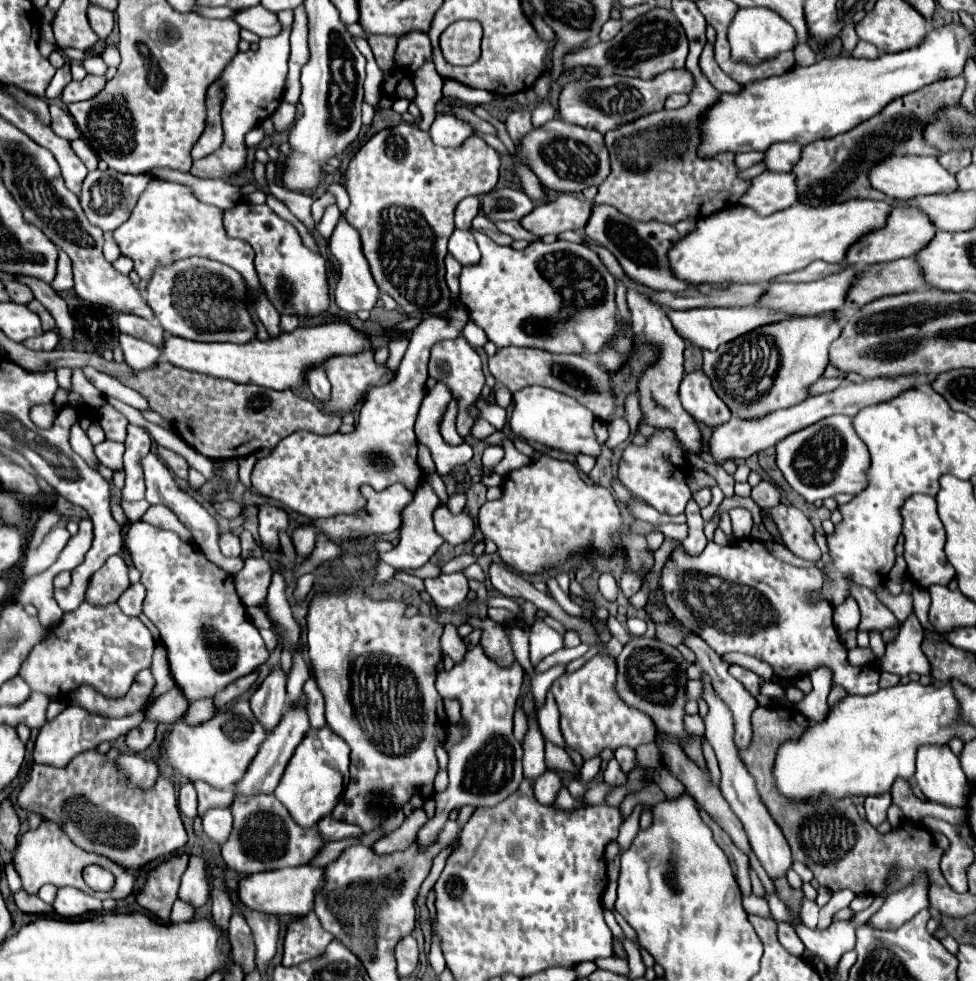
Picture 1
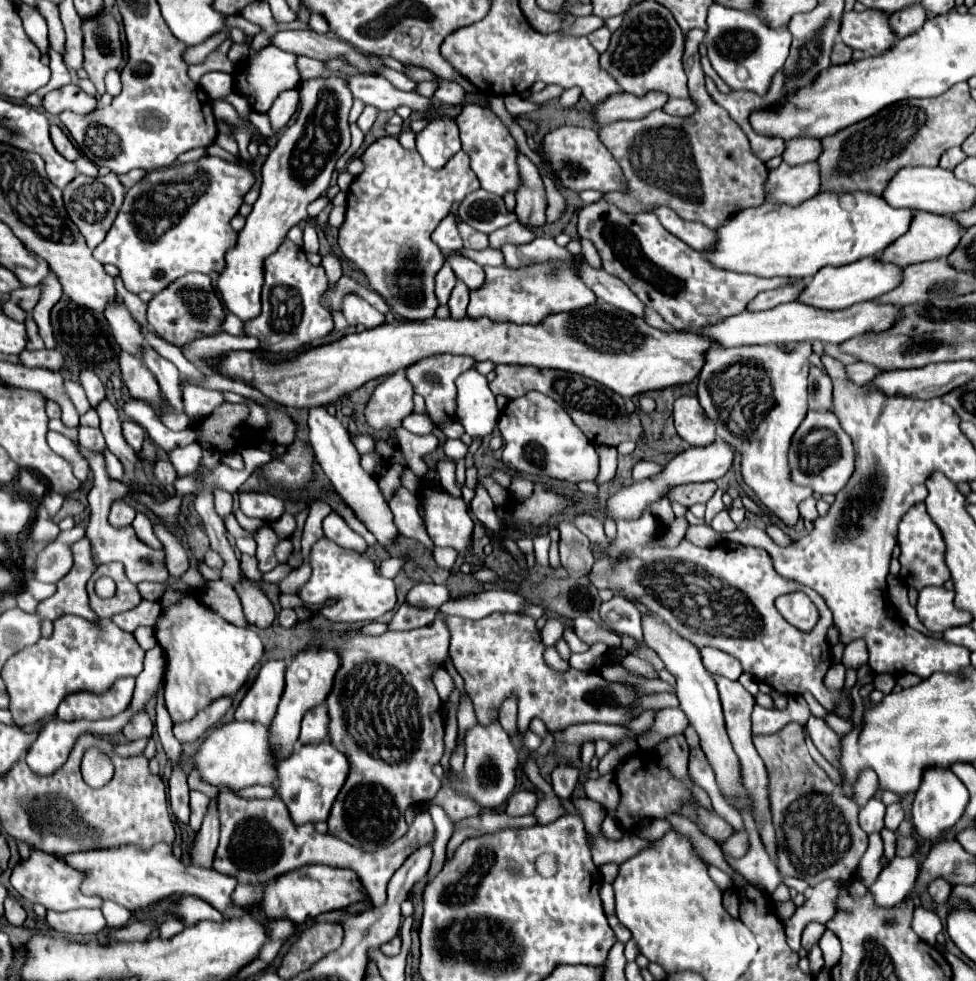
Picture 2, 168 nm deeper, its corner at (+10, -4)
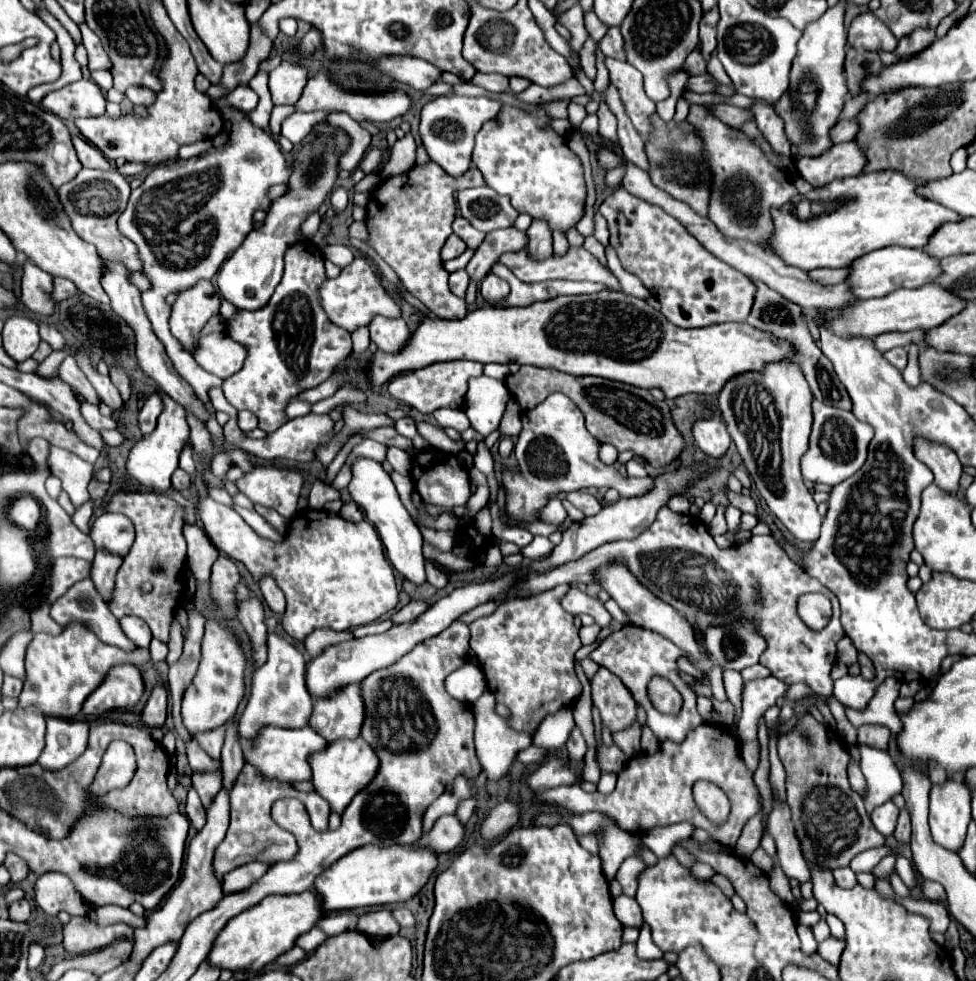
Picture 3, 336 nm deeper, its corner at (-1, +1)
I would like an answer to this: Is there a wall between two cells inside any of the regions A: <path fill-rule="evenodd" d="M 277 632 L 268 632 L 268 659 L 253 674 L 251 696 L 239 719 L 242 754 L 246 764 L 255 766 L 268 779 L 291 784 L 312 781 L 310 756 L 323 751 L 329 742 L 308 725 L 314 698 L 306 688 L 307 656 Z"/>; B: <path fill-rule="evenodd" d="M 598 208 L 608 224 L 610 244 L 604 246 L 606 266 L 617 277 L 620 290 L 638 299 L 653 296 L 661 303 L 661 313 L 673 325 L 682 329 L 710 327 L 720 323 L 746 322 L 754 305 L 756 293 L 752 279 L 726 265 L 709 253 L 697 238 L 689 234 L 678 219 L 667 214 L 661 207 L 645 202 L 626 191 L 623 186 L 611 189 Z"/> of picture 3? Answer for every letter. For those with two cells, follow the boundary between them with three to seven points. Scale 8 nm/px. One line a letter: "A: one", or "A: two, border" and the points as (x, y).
A: two, border (307, 723), (302, 727), (282, 727), (271, 724), (262, 727), (253, 739), (240, 738)
B: two, border (610, 244), (621, 265), (628, 272), (634, 274), (653, 295)

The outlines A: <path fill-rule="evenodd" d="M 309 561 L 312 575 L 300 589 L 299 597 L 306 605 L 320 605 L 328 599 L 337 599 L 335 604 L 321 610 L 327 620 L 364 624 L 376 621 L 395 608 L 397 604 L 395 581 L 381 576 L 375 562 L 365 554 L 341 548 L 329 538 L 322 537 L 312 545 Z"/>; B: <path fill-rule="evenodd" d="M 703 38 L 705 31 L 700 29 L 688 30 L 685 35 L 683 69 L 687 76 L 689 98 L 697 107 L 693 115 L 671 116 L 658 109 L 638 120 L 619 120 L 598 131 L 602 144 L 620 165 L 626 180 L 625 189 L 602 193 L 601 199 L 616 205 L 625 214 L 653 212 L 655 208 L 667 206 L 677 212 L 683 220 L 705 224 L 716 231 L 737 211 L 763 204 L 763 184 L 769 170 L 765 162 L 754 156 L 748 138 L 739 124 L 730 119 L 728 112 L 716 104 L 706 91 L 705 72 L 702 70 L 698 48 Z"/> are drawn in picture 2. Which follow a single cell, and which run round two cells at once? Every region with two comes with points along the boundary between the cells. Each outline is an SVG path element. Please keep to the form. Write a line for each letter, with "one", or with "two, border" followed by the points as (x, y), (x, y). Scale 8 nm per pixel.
A: one
B: one

